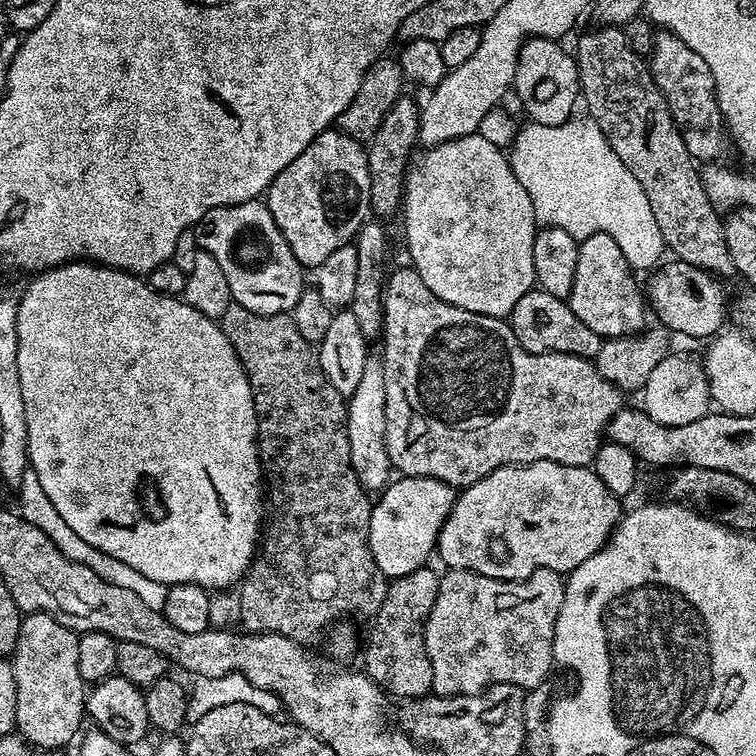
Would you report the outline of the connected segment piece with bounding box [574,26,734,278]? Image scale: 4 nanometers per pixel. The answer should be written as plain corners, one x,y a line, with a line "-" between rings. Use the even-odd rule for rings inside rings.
596,26
577,42
574,55
580,71
583,107
584,104
588,107
587,115
600,127
614,154
622,158
626,170
634,174
642,190
646,190
650,210
654,210
654,222
658,222
658,230
662,230
665,249
672,252
675,259
690,262
690,266
698,266
717,277
733,275
732,258
724,237
724,220
719,216
717,205
706,194
701,169
696,169
699,168
697,161
693,160
690,150
686,150
686,142
682,142
670,106
666,106
666,98
662,98
662,90
658,90
654,82
649,61
630,50
630,42
626,42
626,34
620,26

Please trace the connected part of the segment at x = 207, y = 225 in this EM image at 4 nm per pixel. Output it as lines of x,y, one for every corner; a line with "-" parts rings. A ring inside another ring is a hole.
255,199
236,204
233,208
211,208
196,223
194,231
201,249
209,252
218,266
222,266
222,274
226,274
226,282
235,303
246,306
246,310
254,310
254,314
282,316
291,313
292,307
305,290
306,272
298,258
294,258
294,250
290,250
282,230
278,230
278,222
274,222
267,203

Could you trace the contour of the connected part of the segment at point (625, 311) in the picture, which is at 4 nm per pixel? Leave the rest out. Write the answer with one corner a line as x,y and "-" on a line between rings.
590,234
579,241
578,267
574,269
574,286
567,298
569,306
602,338
634,336
645,327
646,296
636,285
637,273
626,262
626,254
610,234

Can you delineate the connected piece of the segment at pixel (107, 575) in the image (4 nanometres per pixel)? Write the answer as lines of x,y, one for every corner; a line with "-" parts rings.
29,470
18,485
18,492
20,492
20,508
18,507
20,519
30,522
30,526
38,526
38,530
42,530
42,534
46,534
46,538
50,538
50,542
54,542
54,546
58,546
58,550
62,550
62,554
66,554
68,560
90,566
90,570
94,570
94,574
98,574
98,578
111,582
113,586
123,586
126,590
138,594
138,598
142,598
142,602
146,602
146,606
159,612
164,611
169,585
154,582
154,578
146,578
146,574
138,574
138,570
126,566
126,562
118,562
118,558
110,558
110,554
102,554
102,550
94,550
94,546
90,546
90,542
78,538
78,534
74,534
74,530
70,530
70,526
66,526
62,514
58,514
58,510
54,510
50,497
44,493
42,485
38,482
38,474

